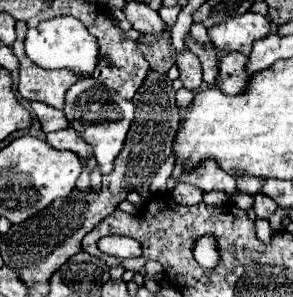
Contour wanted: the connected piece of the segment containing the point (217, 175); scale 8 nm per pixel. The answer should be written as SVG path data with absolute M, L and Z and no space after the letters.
M207 160L207 164L199 168L199 172L191 172L191 174L199 174L195 186L199 186L201 190L225 190L229 196L233 196L237 188L235 178L227 176L227 172L223 172L219 164L215 164L215 160Z

